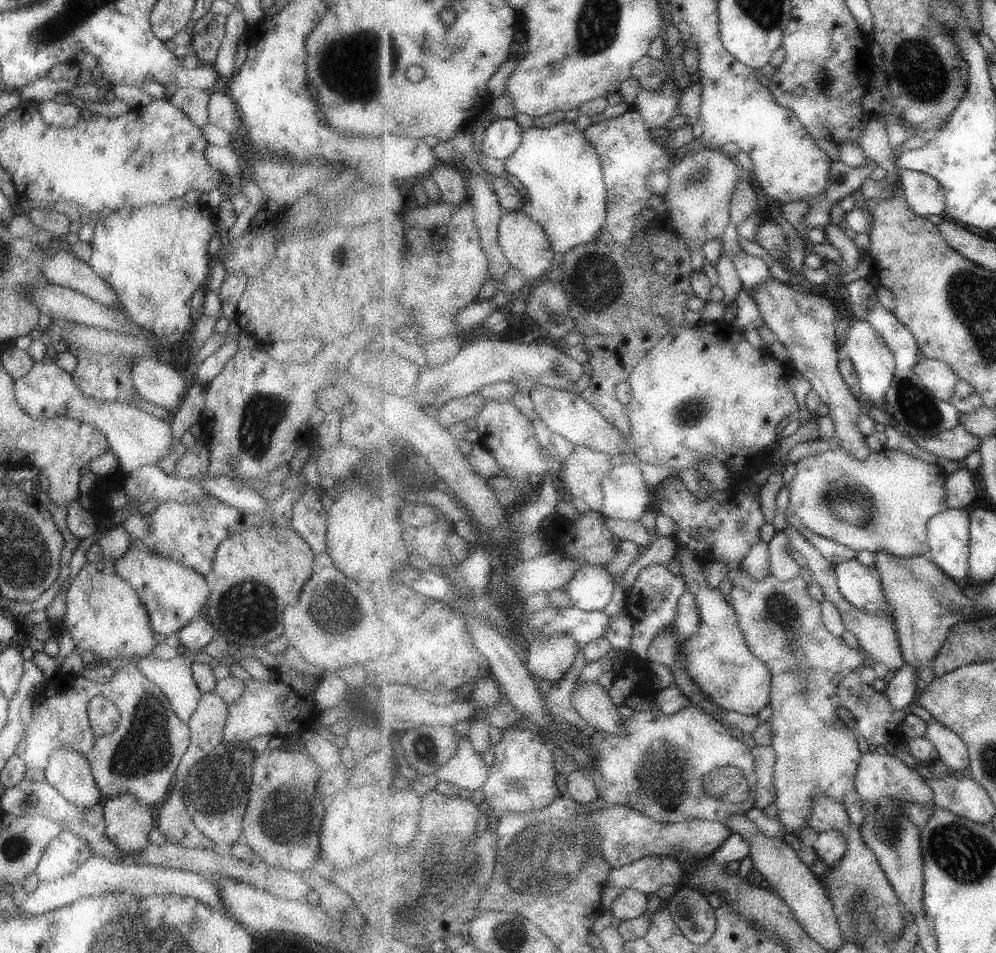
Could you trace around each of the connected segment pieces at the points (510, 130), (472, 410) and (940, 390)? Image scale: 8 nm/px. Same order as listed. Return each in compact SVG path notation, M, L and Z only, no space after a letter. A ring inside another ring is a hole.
M494 118L485 128L481 144L487 157L505 161L521 147L523 140L524 130L513 118Z
M475 392L475 394L469 394L469 396L463 398L449 400L449 402L443 404L434 413L437 422L441 426L448 428L458 422L465 423L466 420L475 420L481 413L481 410L487 406L487 402L487 399L483 398L478 392Z
M921 358L913 366L913 372L919 376L922 384L938 400L949 402L953 398L960 377L945 362L936 359Z

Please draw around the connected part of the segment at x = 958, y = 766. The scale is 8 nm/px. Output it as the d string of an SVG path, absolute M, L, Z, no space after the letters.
M929 720L925 738L936 745L940 756L939 760L946 765L948 770L961 774L969 768L970 754L968 745L953 728L949 728L947 724L943 724L939 720Z

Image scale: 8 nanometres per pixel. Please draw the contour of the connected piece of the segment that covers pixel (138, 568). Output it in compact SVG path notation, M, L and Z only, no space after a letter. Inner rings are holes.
M129 546L125 554L121 554L112 562L112 566L113 572L137 594L139 602L145 608L149 626L157 634L178 632L204 609L205 600L209 595L208 576L197 576L197 572L177 564L175 560L161 558L149 552L147 548Z

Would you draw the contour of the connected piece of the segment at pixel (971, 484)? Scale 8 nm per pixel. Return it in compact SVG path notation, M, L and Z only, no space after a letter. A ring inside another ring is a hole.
M965 466L948 474L945 482L945 496L948 509L970 508L976 504L973 490L975 489L975 476Z

